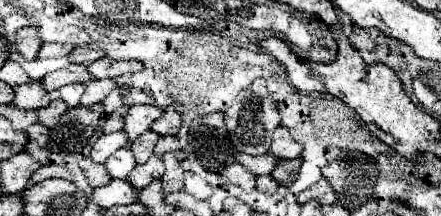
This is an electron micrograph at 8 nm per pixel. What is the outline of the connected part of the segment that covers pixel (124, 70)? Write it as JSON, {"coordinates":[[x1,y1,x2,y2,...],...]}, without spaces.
{"coordinates":[[101,58,101,60,95,60,87,66,91,78,95,80,103,80,103,78,119,78,123,74,129,74,129,72,139,72,143,70,143,64,141,62,135,62,135,60,123,60,123,62,115,62,115,60,109,60,109,58]]}

